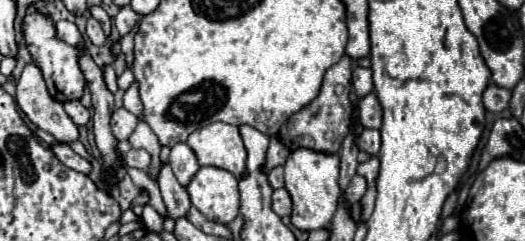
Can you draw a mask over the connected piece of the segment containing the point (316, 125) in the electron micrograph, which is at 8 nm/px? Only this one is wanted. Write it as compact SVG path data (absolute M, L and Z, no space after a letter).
M343 56L335 66L331 66L325 72L319 96L309 106L305 106L303 110L291 116L293 130L281 132L281 138L289 150L303 146L303 148L311 148L317 152L331 152L331 154L339 152L341 142L349 134L349 128L351 128L351 102L349 102L351 64L353 64L351 58Z

